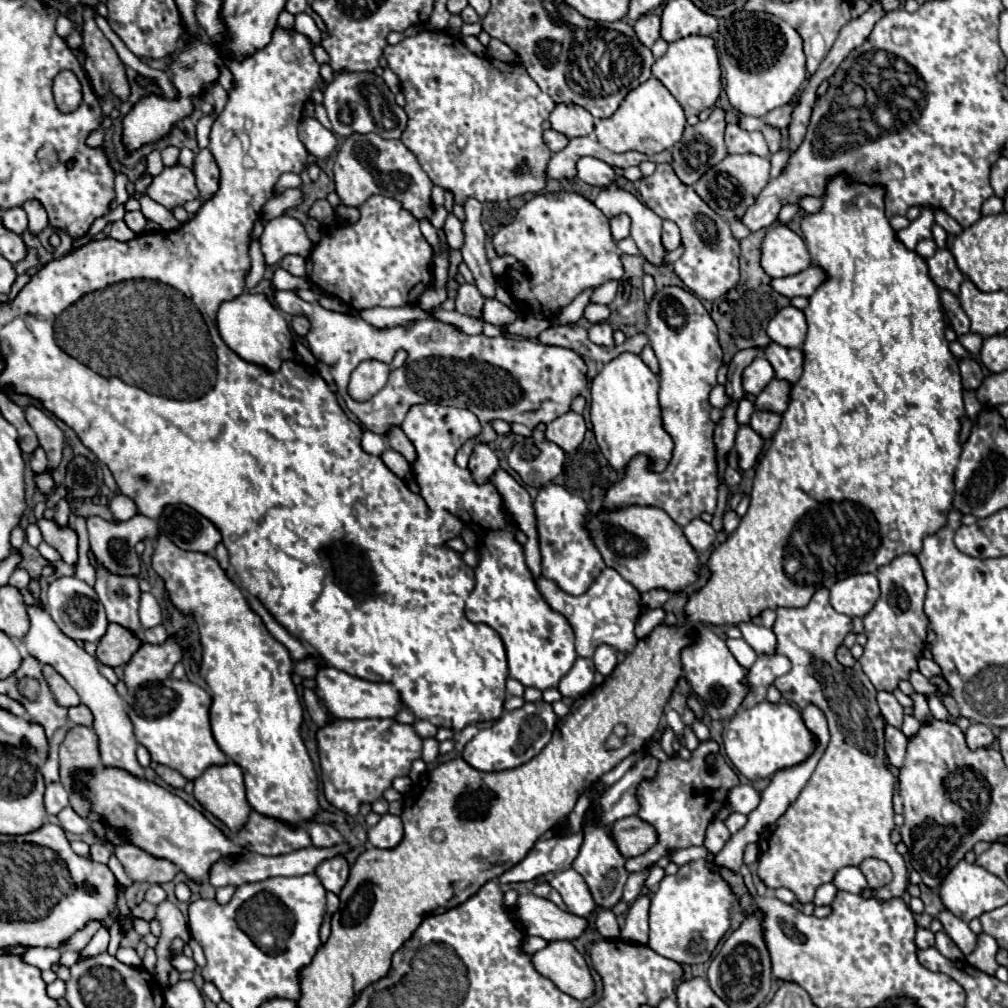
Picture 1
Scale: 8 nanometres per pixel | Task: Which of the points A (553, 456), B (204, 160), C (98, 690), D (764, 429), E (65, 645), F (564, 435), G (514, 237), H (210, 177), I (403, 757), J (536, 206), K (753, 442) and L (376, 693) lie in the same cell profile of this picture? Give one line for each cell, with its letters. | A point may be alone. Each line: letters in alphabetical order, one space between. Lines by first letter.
A
B H
C E
D
F
G J
I
K
L

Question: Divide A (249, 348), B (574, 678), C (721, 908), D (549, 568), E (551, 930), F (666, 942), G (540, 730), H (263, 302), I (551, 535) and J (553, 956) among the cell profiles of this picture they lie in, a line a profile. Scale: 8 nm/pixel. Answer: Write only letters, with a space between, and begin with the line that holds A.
A H
B
C F
D I
E
G
J

